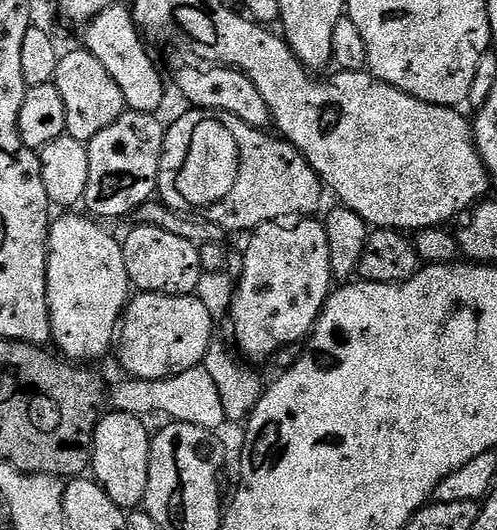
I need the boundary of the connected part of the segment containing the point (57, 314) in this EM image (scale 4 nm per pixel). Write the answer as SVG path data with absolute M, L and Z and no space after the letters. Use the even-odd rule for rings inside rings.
M80 212L61 213L64 215L51 223L48 232L48 315L52 329L51 345L57 346L59 357L73 364L84 364L87 358L100 358L111 346L113 349L124 307L130 301L130 283L123 245L117 239L115 242L100 227L103 225L99 221L76 213Z

